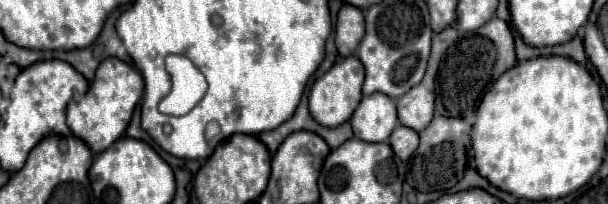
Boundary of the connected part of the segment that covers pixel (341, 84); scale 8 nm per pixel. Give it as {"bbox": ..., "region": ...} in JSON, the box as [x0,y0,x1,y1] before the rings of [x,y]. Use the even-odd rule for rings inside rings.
{"bbox":[309,56,365,128],"region":[[[349,56],[349,58],[343,58],[341,62],[337,62],[327,74],[323,74],[319,80],[315,80],[315,84],[309,92],[311,116],[325,128],[333,128],[333,126],[347,122],[351,118],[353,110],[357,108],[359,100],[363,98],[363,94],[361,94],[363,78],[365,78],[365,68],[361,66],[361,60],[357,56]]]}

